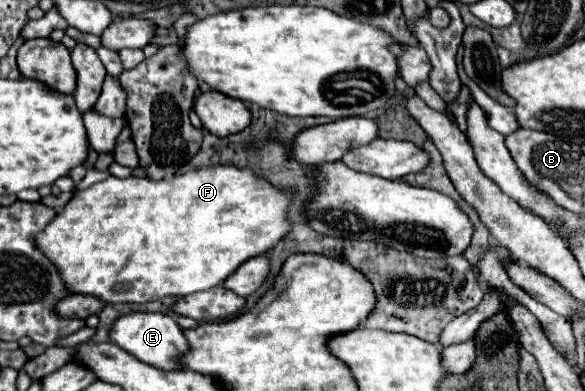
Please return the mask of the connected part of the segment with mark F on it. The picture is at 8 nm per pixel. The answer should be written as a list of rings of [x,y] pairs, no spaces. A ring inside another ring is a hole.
[[[216,166],[216,168],[200,168],[200,170],[192,170],[188,174],[176,176],[174,180],[146,180],[146,178],[114,178],[108,176],[102,182],[92,184],[86,190],[76,192],[68,204],[56,212],[56,216],[48,222],[48,226],[36,234],[36,248],[40,248],[40,252],[44,252],[44,256],[48,256],[48,260],[52,264],[56,264],[56,268],[62,272],[60,278],[64,280],[64,286],[70,294],[86,294],[86,296],[94,296],[106,304],[148,304],[156,298],[162,296],[188,296],[194,292],[202,292],[202,290],[210,290],[218,284],[222,284],[232,272],[236,272],[236,268],[254,256],[264,254],[266,250],[270,250],[272,246],[276,246],[278,240],[282,240],[288,232],[290,232],[290,224],[286,222],[286,208],[288,208],[288,194],[278,192],[270,182],[260,180],[258,176],[254,176],[248,168],[228,168],[228,166]]]

